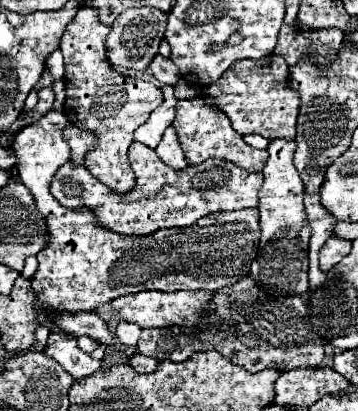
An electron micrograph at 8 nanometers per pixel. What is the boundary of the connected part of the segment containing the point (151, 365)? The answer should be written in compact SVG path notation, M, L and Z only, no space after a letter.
M135 352L135 354L133 354L133 362L131 362L131 366L133 366L137 372L141 372L141 374L153 374L153 372L157 370L159 362L157 362L155 358L147 358L147 356Z

